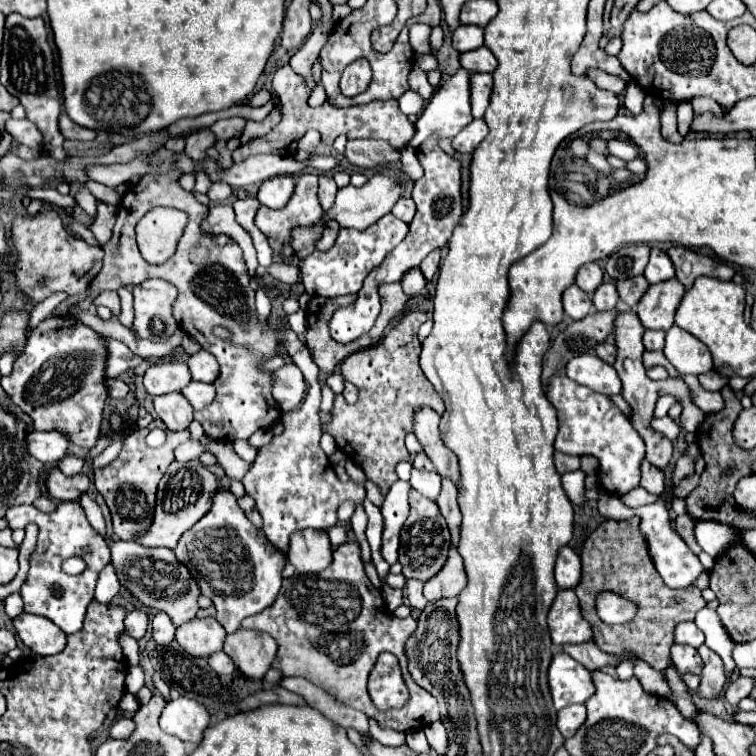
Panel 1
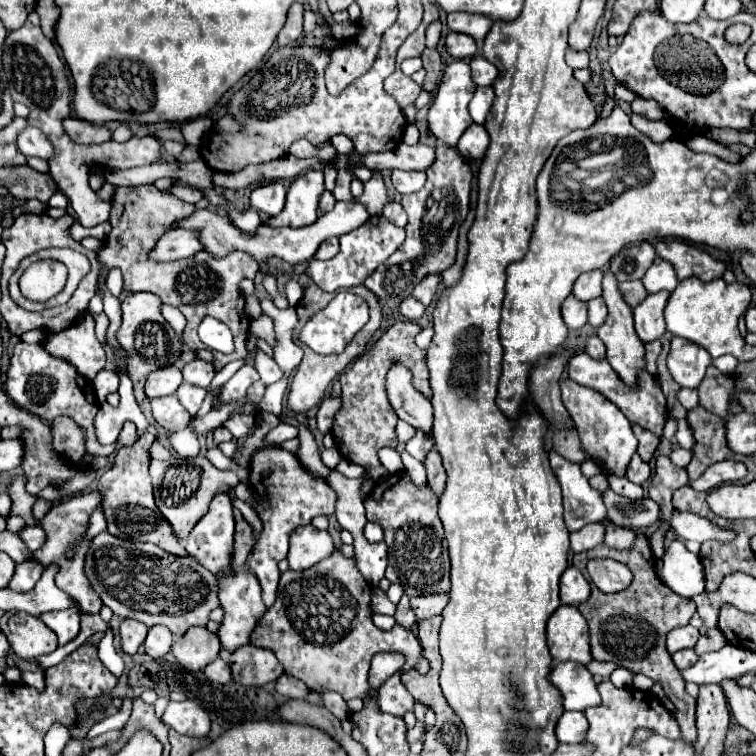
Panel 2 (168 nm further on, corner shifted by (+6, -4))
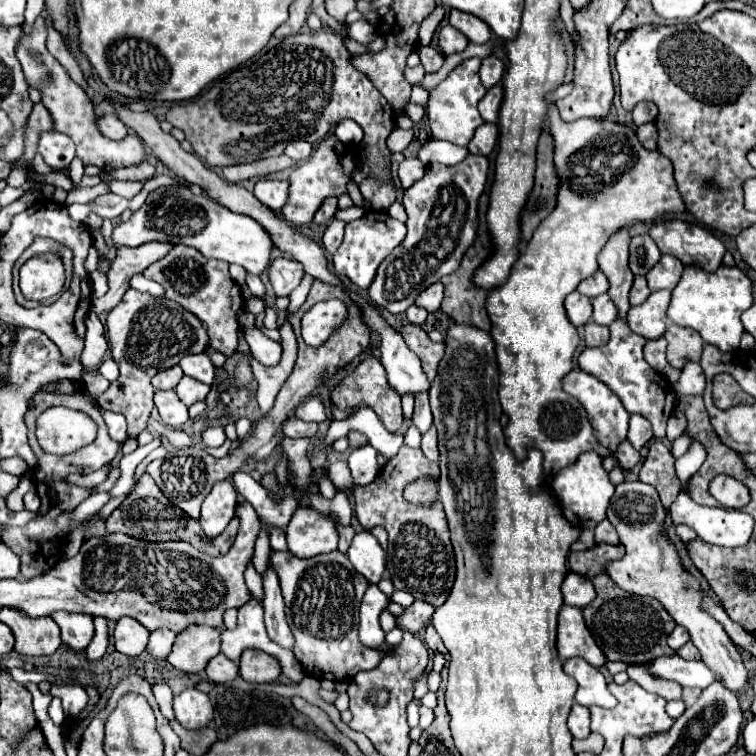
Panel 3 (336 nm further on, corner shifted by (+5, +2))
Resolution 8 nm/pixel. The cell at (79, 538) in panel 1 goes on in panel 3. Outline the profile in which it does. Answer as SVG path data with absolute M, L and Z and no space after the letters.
M53 613L55 623L61 627L61 639L75 651L85 651L95 635L95 625L89 615L75 613Z

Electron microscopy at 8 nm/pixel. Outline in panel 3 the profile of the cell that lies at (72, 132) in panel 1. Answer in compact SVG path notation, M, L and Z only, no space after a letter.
M105 115L97 119L97 125L101 129L101 133L109 139L123 139L127 137L127 127L119 121L117 115Z

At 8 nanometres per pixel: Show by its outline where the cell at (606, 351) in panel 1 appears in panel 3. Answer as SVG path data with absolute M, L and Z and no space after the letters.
M593 321L585 323L583 335L585 335L585 343L589 347L599 347L599 345L605 345L609 341L609 329L603 325L597 325Z

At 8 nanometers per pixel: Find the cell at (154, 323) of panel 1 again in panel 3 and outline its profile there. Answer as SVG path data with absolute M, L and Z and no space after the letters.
M127 289L119 305L107 315L107 339L121 375L109 385L109 389L97 399L97 403L101 409L123 413L129 425L129 435L137 437L147 427L149 415L155 407L155 387L151 385L151 379L155 377L155 373L177 365L185 355L203 353L209 347L207 329L193 313L187 313L187 309L175 305L175 301Z

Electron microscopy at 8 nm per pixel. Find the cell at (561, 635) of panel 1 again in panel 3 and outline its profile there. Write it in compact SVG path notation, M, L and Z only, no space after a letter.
M563 605L559 611L557 651L561 661L567 661L571 657L583 657L593 667L603 667L607 663L607 657L587 629L581 611L569 605Z

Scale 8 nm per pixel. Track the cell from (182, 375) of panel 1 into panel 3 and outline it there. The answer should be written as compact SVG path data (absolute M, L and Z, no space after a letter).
M175 365L175 367L171 367L167 371L161 371L161 373L155 375L153 377L153 387L155 389L175 389L177 383L181 381L181 377L183 377L183 371L181 371L179 365Z

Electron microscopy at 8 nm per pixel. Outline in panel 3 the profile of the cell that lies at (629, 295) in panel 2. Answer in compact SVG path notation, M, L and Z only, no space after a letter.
M635 277L635 281L633 281L633 287L631 287L631 293L629 293L629 303L631 305L641 305L647 297L649 297L649 287L647 287L647 281L645 281L645 277Z

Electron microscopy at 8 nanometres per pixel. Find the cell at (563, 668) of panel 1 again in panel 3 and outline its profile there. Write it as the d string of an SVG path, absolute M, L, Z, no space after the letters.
M573 657L573 659L567 659L563 663L563 669L579 685L577 695L575 695L575 701L579 705L583 705L583 707L599 705L599 707L605 707L605 709L613 709L617 705L615 697L607 689L605 677L601 675L601 671L597 667L589 665L587 661L583 661L579 657Z

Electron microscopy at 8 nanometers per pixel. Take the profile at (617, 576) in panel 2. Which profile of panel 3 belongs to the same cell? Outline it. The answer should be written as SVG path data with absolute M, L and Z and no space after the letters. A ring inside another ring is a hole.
M625 481L617 485L615 495L607 507L607 519L619 533L619 541L625 547L625 557L607 565L607 575L625 591L635 595L647 595L665 605L669 615L677 625L683 625L693 645L699 649L703 663L719 675L727 689L741 693L747 687L747 669L741 663L739 651L733 641L727 637L723 625L715 621L703 609L703 589L699 579L687 571L683 565L675 545L671 543L665 531L665 507L659 501L659 493L655 487L641 481ZM627 489L627 491L625 491Z

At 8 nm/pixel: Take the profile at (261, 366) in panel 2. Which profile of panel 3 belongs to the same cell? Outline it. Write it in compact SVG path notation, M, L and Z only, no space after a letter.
M257 327L245 329L245 341L249 343L251 355L263 365L277 365L281 359L281 343L265 337Z

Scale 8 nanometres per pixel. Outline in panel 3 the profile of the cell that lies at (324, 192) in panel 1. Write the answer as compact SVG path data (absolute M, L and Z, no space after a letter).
M331 197L331 199L323 201L323 205L319 207L319 211L313 217L313 223L315 225L327 225L335 217L335 211L337 211L337 199Z

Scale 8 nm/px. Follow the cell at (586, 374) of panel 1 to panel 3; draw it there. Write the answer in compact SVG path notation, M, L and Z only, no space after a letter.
M617 319L611 323L609 343L603 347L585 347L579 355L579 367L603 381L609 389L613 389L613 393L621 399L629 413L639 413L645 419L649 419L649 423L653 425L653 435L657 439L663 439L665 425L671 417L673 407L667 407L667 381L643 359L645 343L647 339L633 333L623 319Z

